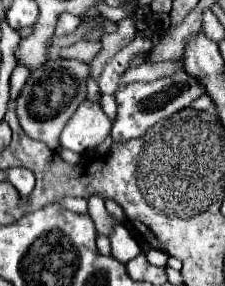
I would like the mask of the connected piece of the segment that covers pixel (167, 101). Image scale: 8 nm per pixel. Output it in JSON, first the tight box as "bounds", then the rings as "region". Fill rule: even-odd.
{"bounds":[111,71,207,141],"region":[[[179,71],[169,77],[159,77],[159,79],[147,81],[147,83],[141,83],[141,81],[129,83],[125,89],[119,89],[115,93],[119,111],[117,111],[117,119],[113,123],[113,129],[111,129],[113,141],[129,141],[129,139],[141,137],[159,119],[171,117],[179,109],[189,107],[197,97],[201,97],[205,93],[207,93],[205,85],[197,77],[189,75],[187,71]]]}

